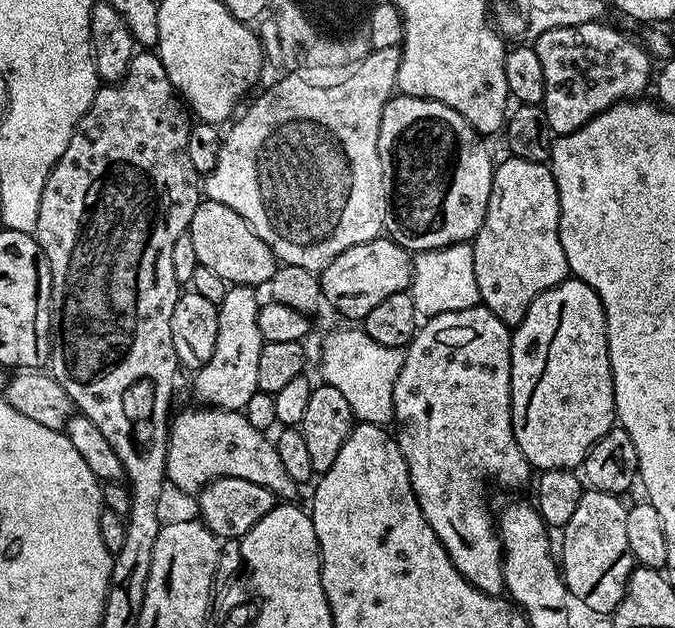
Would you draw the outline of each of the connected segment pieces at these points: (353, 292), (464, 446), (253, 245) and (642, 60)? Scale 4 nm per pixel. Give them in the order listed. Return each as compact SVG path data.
M377 238L370 242L362 242L358 246L350 246L350 250L342 250L336 258L322 269L319 273L320 290L326 304L329 304L336 312L341 312L344 316L349 316L349 321L360 322L382 298L386 298L395 292L403 292L409 287L412 280L412 262L413 257L408 249L397 244L391 238Z
M477 306L475 308L454 310L452 313L442 313L437 316L427 317L417 327L412 335L411 342L404 349L404 361L402 370L398 370L398 380L394 382L394 424L400 427L400 432L395 433L396 441L400 444L402 458L406 458L406 466L410 474L410 486L418 498L418 506L430 522L430 530L438 534L446 554L454 562L458 574L466 578L478 590L482 590L491 596L499 596L505 591L504 586L504 550L500 546L500 534L494 512L488 509L488 500L484 497L484 487L493 480L500 488L520 488L524 483L531 481L534 469L529 464L526 454L518 446L518 438L514 438L514 426L512 425L512 383L510 382L510 350L512 349L512 334L509 325L504 324L489 308Z
M201 199L200 205L194 210L194 218L190 218L186 235L190 238L190 242L194 242L194 254L198 254L198 262L206 266L206 270L214 270L214 274L218 274L218 278L222 278L229 285L257 286L256 284L260 284L264 286L276 273L278 261L276 255L270 250L270 246L266 246L266 242L262 242L262 238L258 238L258 234L250 230L247 222L238 214L234 214L234 210L230 210L230 206L222 206L222 202Z
M607 22L590 23L580 26L565 26L547 30L534 40L538 62L542 62L542 75L546 78L546 94L543 110L550 130L556 136L565 136L593 120L599 112L604 112L614 103L628 102L640 98L644 91L649 91L650 81L654 76L654 60L645 45L611 28Z

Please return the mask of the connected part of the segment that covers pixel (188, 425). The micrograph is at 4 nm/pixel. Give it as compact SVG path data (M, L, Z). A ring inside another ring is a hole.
M195 407L189 412L177 411L170 424L166 480L171 487L173 484L180 492L196 494L207 486L209 480L229 476L246 478L246 482L266 486L266 490L270 490L273 497L281 501L297 499L298 485L290 474L286 474L286 466L282 466L282 458L278 458L275 443L269 437L267 440L244 417L243 411L225 412L223 408Z

